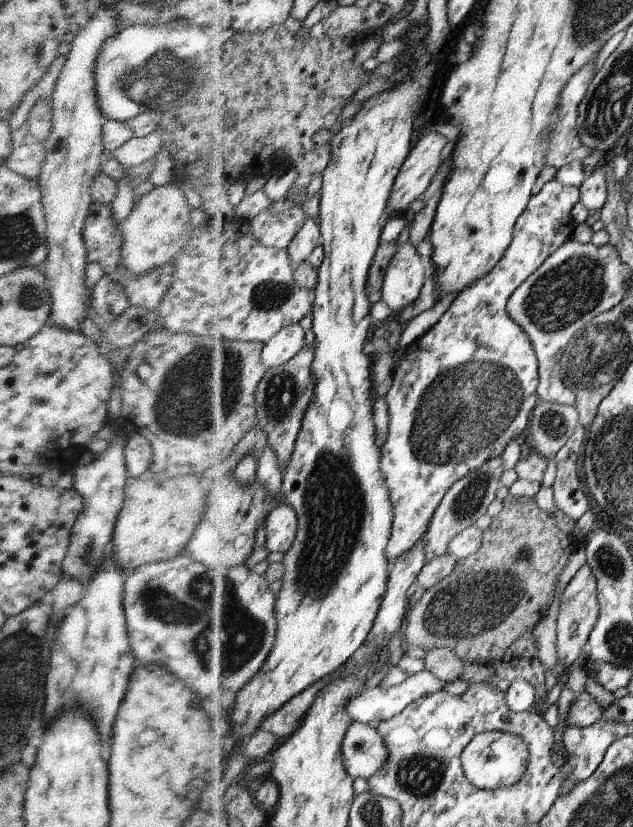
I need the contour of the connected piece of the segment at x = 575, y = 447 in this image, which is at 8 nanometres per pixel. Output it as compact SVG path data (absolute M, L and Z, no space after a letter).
M574 426L574 432L566 444L552 457L556 462L556 476L553 485L555 506L574 522L590 509L590 502L580 486L580 476L576 470L578 451L586 444L584 427Z

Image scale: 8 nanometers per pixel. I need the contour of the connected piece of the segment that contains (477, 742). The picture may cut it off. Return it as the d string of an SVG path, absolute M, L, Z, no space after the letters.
M483 731L470 742L462 754L462 765L467 778L481 789L502 789L517 783L527 766L529 750L524 741L507 731Z

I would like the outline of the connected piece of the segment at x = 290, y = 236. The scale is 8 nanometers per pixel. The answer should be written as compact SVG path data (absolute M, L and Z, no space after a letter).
M288 207L275 217L271 216L271 211L272 209L265 209L250 220L253 233L264 246L288 250L308 218L306 208Z

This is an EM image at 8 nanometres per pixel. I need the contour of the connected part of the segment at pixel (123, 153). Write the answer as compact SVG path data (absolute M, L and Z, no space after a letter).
M156 128L145 137L132 137L128 142L125 142L120 148L113 151L103 150L102 158L116 158L123 166L130 170L137 167L139 164L146 162L149 158L155 156L162 148L161 140L162 128Z

